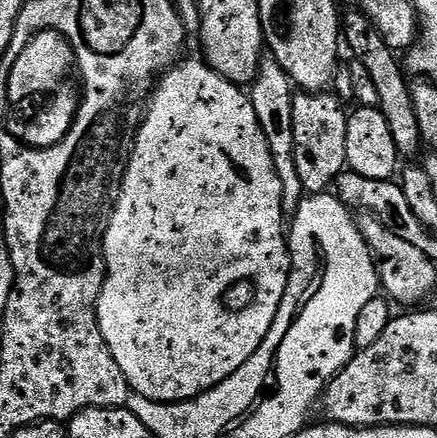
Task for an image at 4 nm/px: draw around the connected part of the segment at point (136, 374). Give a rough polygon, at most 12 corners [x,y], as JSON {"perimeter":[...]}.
{"perimeter":[[180,61],[104,234],[129,388],[197,399],[278,317],[282,181],[249,92]]}

